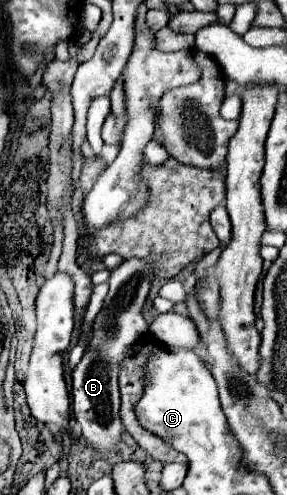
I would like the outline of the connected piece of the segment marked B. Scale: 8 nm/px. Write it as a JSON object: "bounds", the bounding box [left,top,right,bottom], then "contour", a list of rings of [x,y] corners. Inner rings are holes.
{"bounds":[73,258,153,454],"contour":[[[139,258],[123,260],[115,270],[111,270],[109,294],[105,298],[103,310],[95,318],[89,352],[83,354],[73,372],[73,418],[81,426],[83,438],[93,446],[93,450],[101,454],[119,444],[123,434],[123,424],[119,418],[121,398],[117,384],[119,362],[123,360],[127,348],[149,328],[141,316],[141,308],[145,304],[151,280],[153,272],[149,264]]]}

